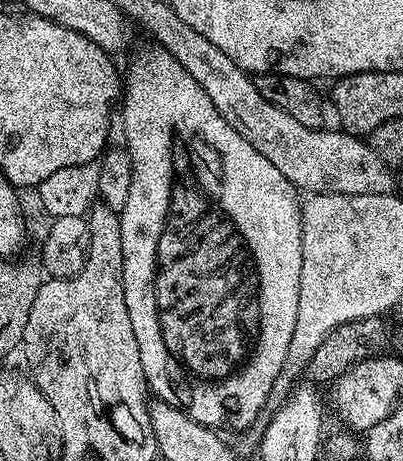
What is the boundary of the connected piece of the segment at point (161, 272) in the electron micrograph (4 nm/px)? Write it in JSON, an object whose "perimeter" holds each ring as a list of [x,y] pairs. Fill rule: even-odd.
{"perimeter":[[[148,43],[145,49],[138,50],[136,58],[128,65],[128,74],[126,72],[123,74],[122,104],[118,109],[118,121],[124,124],[125,142],[123,141],[123,144],[132,160],[130,195],[126,195],[124,208],[119,210],[120,226],[122,227],[122,259],[124,260],[124,302],[126,303],[126,311],[130,311],[130,323],[134,327],[134,339],[138,339],[138,355],[142,359],[142,371],[147,388],[151,392],[153,389],[156,392],[153,394],[159,400],[164,401],[167,405],[175,405],[177,409],[182,410],[185,415],[194,419],[199,425],[206,425],[209,429],[217,431],[223,430],[223,425],[228,429],[244,429],[257,414],[261,414],[263,405],[270,393],[270,387],[274,385],[274,379],[282,368],[282,361],[286,356],[286,349],[290,344],[290,337],[294,330],[298,306],[299,272],[302,269],[301,202],[298,199],[296,201],[297,190],[284,178],[282,171],[278,171],[270,163],[270,159],[266,159],[258,151],[254,151],[254,147],[250,147],[250,143],[246,143],[246,139],[242,139],[242,135],[238,135],[238,131],[234,131],[234,127],[230,127],[226,123],[226,119],[222,119],[222,115],[218,115],[218,107],[214,107],[214,103],[210,103],[210,95],[206,95],[206,91],[202,91],[202,87],[194,79],[194,75],[190,75],[190,71],[186,71],[186,67],[177,63],[174,55],[170,55],[170,51],[166,51],[162,46],[155,43]]]}

